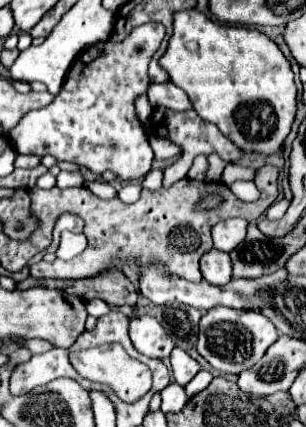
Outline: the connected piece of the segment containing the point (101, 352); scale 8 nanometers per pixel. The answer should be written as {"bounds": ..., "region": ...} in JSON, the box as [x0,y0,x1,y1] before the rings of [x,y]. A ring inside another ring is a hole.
{"bounds":[70,343,152,403],"region":[[[119,343],[114,345],[102,345],[102,347],[94,347],[94,349],[86,349],[86,351],[78,351],[70,355],[70,363],[74,365],[74,369],[90,381],[98,381],[104,385],[110,385],[118,397],[126,403],[134,403],[138,401],[142,395],[146,395],[152,387],[152,373],[150,369],[140,363],[138,359],[132,359],[124,347]]]}

